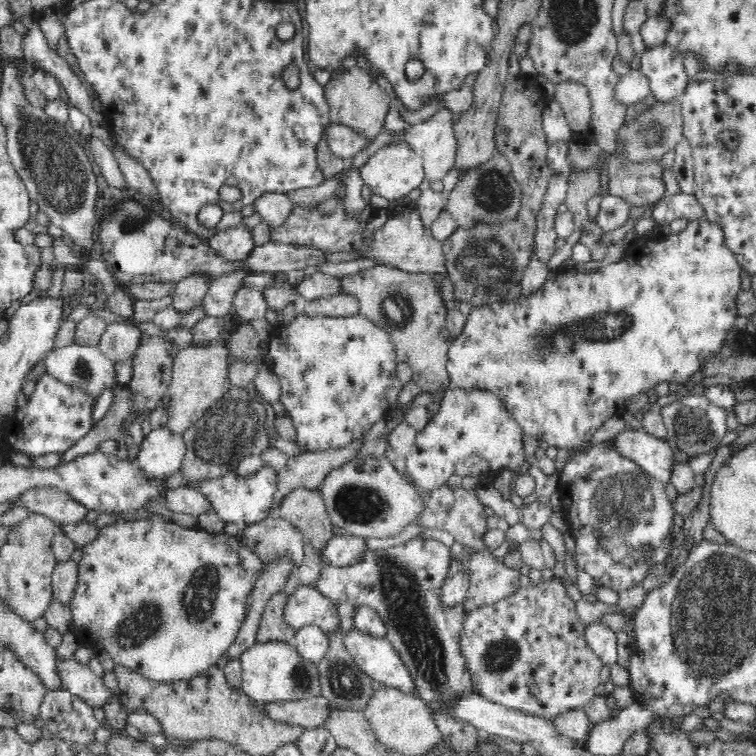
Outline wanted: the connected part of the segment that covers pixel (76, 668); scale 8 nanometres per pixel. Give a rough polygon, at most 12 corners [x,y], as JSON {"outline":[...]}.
{"outline":[[54,649],[56,675],[68,692],[92,707],[111,696],[102,677]]}

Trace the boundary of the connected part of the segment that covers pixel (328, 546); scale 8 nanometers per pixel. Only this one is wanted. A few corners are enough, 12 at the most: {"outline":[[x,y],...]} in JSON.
{"outline":[[356,536],[328,538],[317,549],[323,564],[348,566],[366,549]]}

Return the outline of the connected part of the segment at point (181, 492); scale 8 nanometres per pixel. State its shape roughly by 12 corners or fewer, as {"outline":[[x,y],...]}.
{"outline":[[191,484],[163,492],[164,508],[199,516],[211,508]]}

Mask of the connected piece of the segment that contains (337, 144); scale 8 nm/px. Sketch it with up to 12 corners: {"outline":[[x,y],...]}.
{"outline":[[331,124],[326,131],[330,150],[351,160],[368,148],[367,138],[351,126]]}

